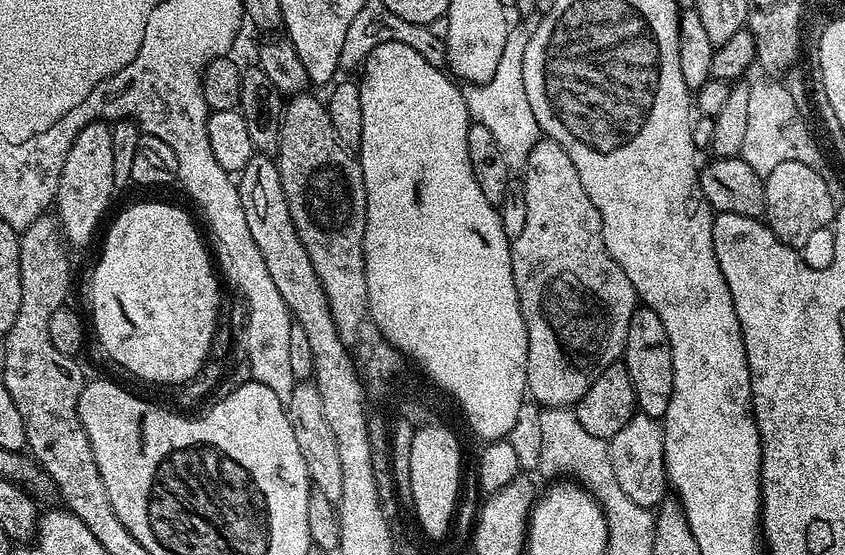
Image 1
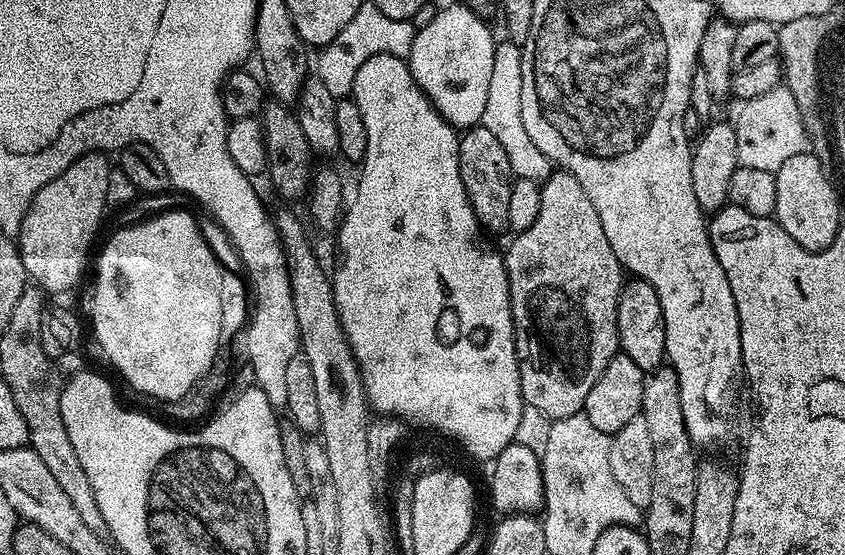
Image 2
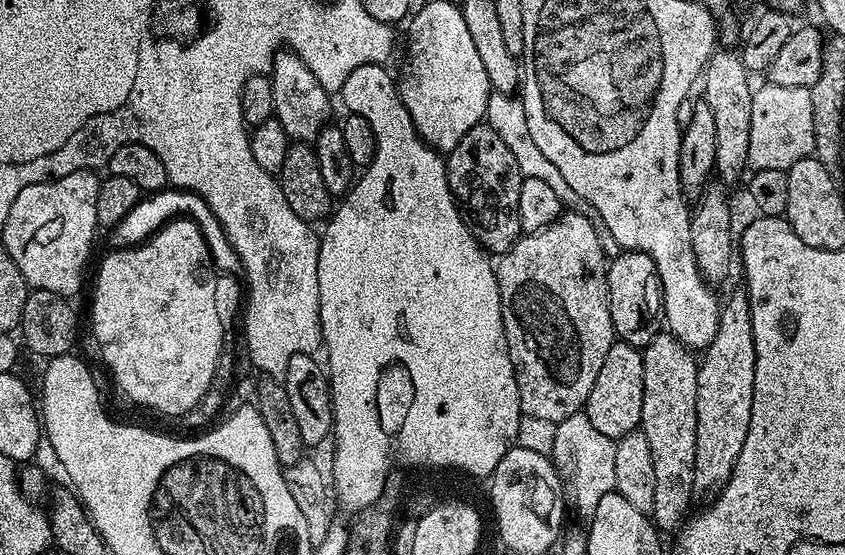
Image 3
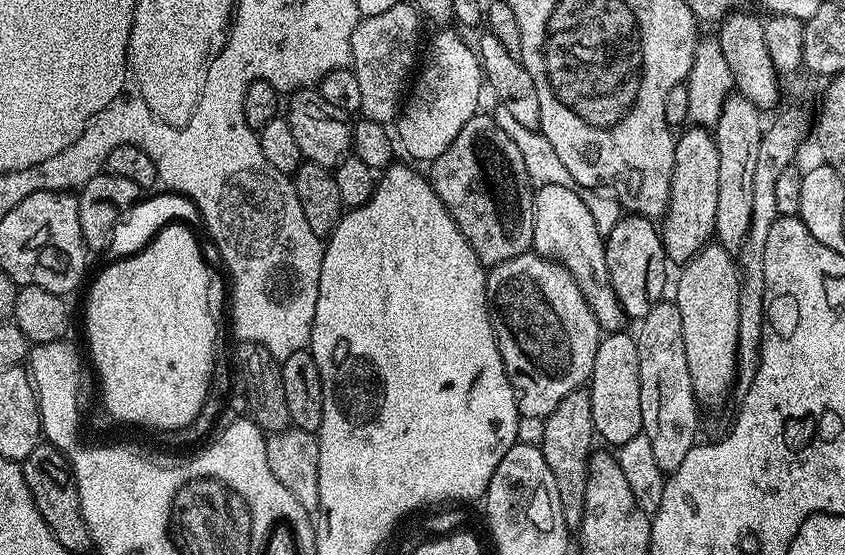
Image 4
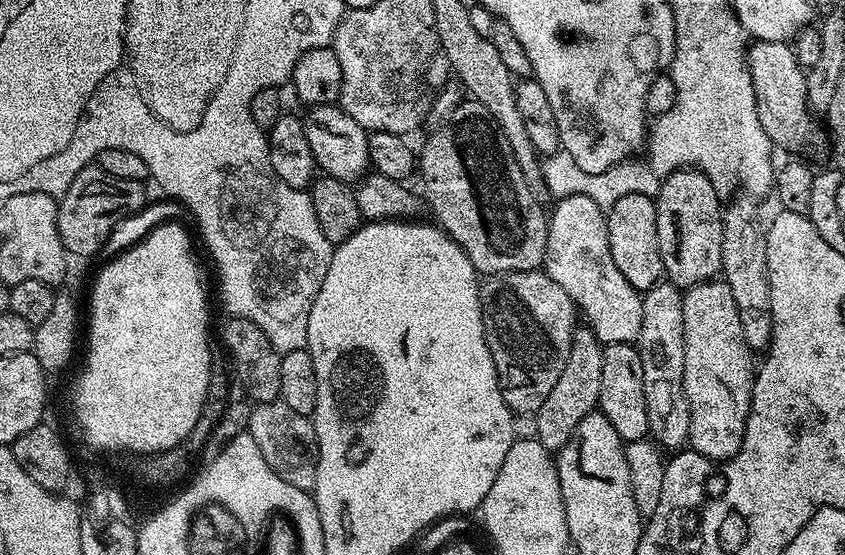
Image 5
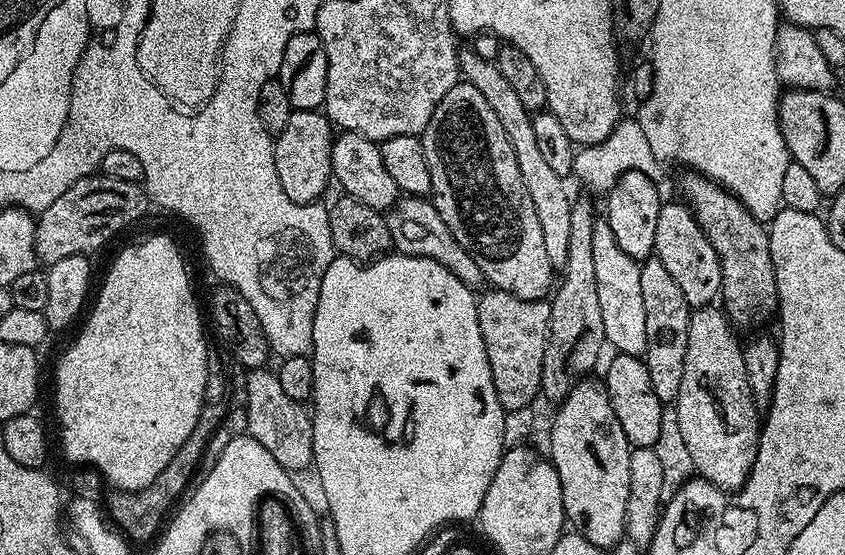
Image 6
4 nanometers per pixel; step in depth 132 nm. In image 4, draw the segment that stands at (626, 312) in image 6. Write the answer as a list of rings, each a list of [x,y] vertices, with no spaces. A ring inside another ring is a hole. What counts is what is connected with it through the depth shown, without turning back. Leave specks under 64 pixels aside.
[[[542,184],[535,189],[534,202],[534,238],[531,251],[547,260],[555,260],[561,264],[574,280],[586,298],[590,310],[594,310],[594,318],[598,318],[598,326],[605,333],[618,332],[625,327],[626,317],[618,298],[614,294],[614,286],[610,286],[610,274],[606,270],[606,250],[604,236],[594,223],[586,202],[582,202],[579,191],[575,187]]]

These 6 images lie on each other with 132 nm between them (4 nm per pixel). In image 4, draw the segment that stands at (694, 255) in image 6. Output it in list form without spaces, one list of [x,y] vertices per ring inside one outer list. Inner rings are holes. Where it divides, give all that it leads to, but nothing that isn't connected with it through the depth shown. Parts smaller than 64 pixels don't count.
[[[704,126],[685,127],[676,136],[674,162],[676,165],[672,171],[670,198],[662,217],[660,236],[664,240],[665,257],[673,265],[683,266],[690,258],[694,258],[694,254],[701,252],[716,235],[718,146],[715,135]]]

